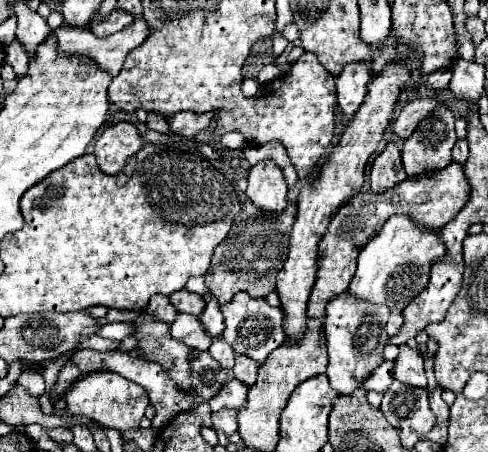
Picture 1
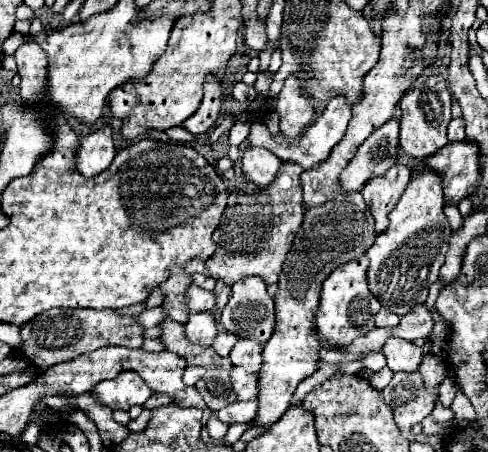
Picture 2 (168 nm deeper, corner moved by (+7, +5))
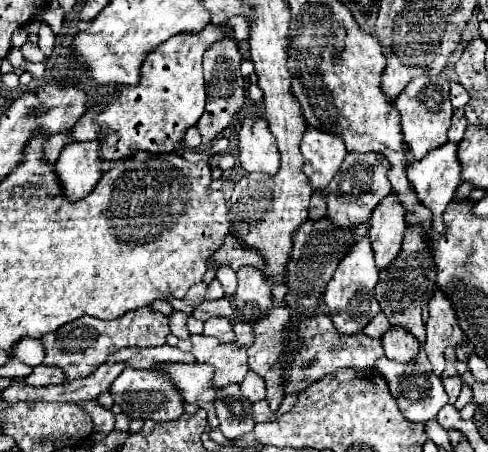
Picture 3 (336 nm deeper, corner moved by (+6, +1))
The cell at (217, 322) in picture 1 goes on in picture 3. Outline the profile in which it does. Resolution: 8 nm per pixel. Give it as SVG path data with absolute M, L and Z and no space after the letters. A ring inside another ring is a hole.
M221 266L217 270L217 280L223 284L227 296L231 296L235 292L235 288L237 288L237 274L235 274L235 270L231 266Z

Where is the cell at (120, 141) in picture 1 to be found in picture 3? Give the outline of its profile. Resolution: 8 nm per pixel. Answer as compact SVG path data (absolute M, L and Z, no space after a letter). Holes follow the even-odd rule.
M73 142L61 150L55 162L55 174L69 202L85 198L101 178L101 160L97 142Z

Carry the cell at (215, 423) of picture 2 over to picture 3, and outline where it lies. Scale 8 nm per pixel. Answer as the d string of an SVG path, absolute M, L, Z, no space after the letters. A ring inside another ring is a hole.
M173 364L173 366L159 366L161 372L165 372L173 382L175 386L179 388L181 396L185 398L185 402L191 402L191 404L197 404L199 408L203 408L207 412L207 422L211 428L217 428L219 426L219 420L217 420L217 414L215 414L215 406L213 402L217 400L217 388L213 384L213 366L209 364Z

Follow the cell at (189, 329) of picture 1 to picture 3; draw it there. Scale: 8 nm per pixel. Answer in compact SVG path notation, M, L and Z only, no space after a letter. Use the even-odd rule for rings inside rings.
M211 318L209 322L205 322L205 336L215 336L221 338L223 342L231 342L235 338L233 332L233 322L229 318Z

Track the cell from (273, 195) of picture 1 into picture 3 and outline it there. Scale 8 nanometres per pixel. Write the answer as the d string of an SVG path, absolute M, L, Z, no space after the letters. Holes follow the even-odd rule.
M249 114L239 130L239 164L245 172L275 174L279 170L277 140L265 116Z

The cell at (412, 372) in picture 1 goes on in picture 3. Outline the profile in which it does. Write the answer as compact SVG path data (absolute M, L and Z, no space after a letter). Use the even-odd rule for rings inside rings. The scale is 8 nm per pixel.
M391 326L383 336L381 336L381 344L385 350L385 356L389 360L395 362L409 362L411 358L415 358L417 350L419 350L419 342L415 336L411 336L405 328L401 326Z

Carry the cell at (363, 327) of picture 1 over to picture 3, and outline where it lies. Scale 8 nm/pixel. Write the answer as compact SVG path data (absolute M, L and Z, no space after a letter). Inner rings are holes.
M369 236L355 238L349 254L337 266L337 270L335 270L333 278L329 280L327 290L323 294L323 300L329 308L329 314L337 326L337 330L341 330L341 334L359 332L361 326L365 326L365 322L369 322L369 318L373 318L381 310L377 304L377 298L375 298L377 280L379 280L379 270L377 270L375 260L373 260Z

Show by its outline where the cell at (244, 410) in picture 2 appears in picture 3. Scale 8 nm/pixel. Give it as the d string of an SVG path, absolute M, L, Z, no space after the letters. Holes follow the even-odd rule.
M267 400L253 404L253 420L257 420L257 422L273 422L275 420L275 412L269 408Z

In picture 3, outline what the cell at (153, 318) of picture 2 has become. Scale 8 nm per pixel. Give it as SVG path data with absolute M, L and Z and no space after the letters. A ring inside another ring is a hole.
M173 312L173 316L169 318L169 324L171 324L171 332L181 338L181 340L187 340L189 338L189 330L187 330L187 314L185 312Z

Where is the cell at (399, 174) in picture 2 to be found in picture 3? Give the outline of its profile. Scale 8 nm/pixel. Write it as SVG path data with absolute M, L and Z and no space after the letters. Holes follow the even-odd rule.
M389 194L389 198L381 200L381 206L373 210L369 238L375 252L375 262L379 270L385 270L401 252L401 242L405 236L405 220L403 210L397 198Z

